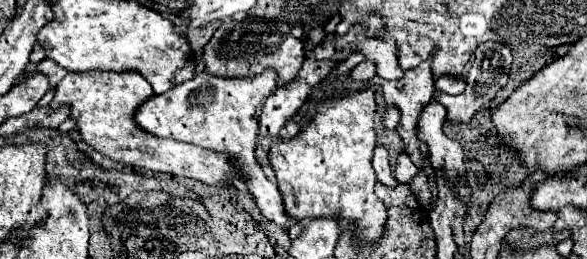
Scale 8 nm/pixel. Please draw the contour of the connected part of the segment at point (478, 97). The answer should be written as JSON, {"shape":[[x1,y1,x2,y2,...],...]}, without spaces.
{"shape":[[483,42,477,46,477,54,475,54,475,62,471,66,471,70,465,74,465,90,457,96,449,96,445,92,435,90,433,98,439,100,439,104,443,104,447,108,447,120,451,122,459,122,459,124,467,124,471,122,471,118,475,116,475,112,479,108,483,108,485,104,489,104,497,92,507,84,509,80,509,72,511,72,511,48,501,44,501,42]]}

